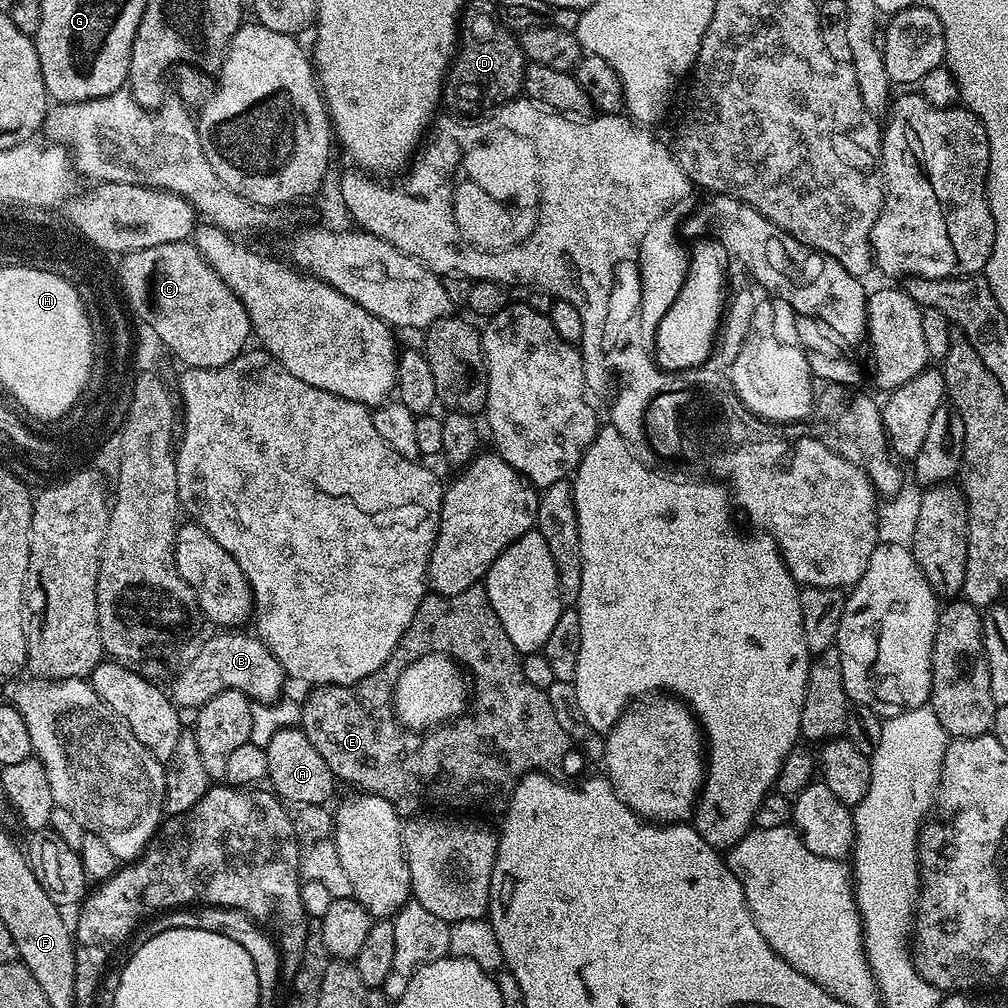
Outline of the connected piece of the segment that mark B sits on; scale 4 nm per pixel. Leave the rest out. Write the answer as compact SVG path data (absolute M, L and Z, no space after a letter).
M224 630L221 636L212 636L192 656L192 661L176 676L170 687L170 695L181 709L195 710L200 708L214 694L222 694L222 690L238 690L248 695L253 702L271 702L281 699L286 681L283 666L274 658L274 654L255 634L236 636L235 631Z

